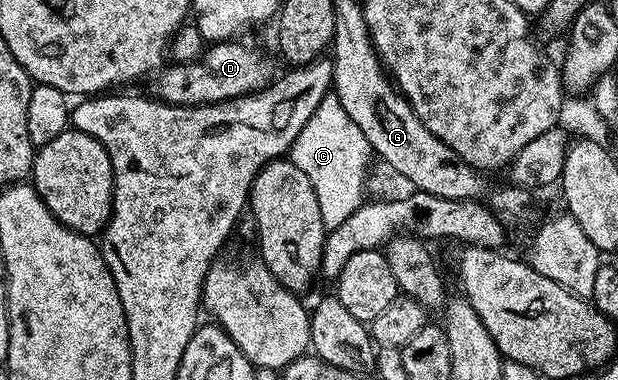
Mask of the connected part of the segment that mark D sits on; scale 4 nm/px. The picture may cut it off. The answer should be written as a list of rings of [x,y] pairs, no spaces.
[[[217,42],[193,63],[170,63],[156,73],[156,99],[180,108],[190,108],[200,104],[218,104],[224,100],[234,100],[237,96],[260,92],[274,79],[273,60],[267,53],[241,43],[245,42]]]

